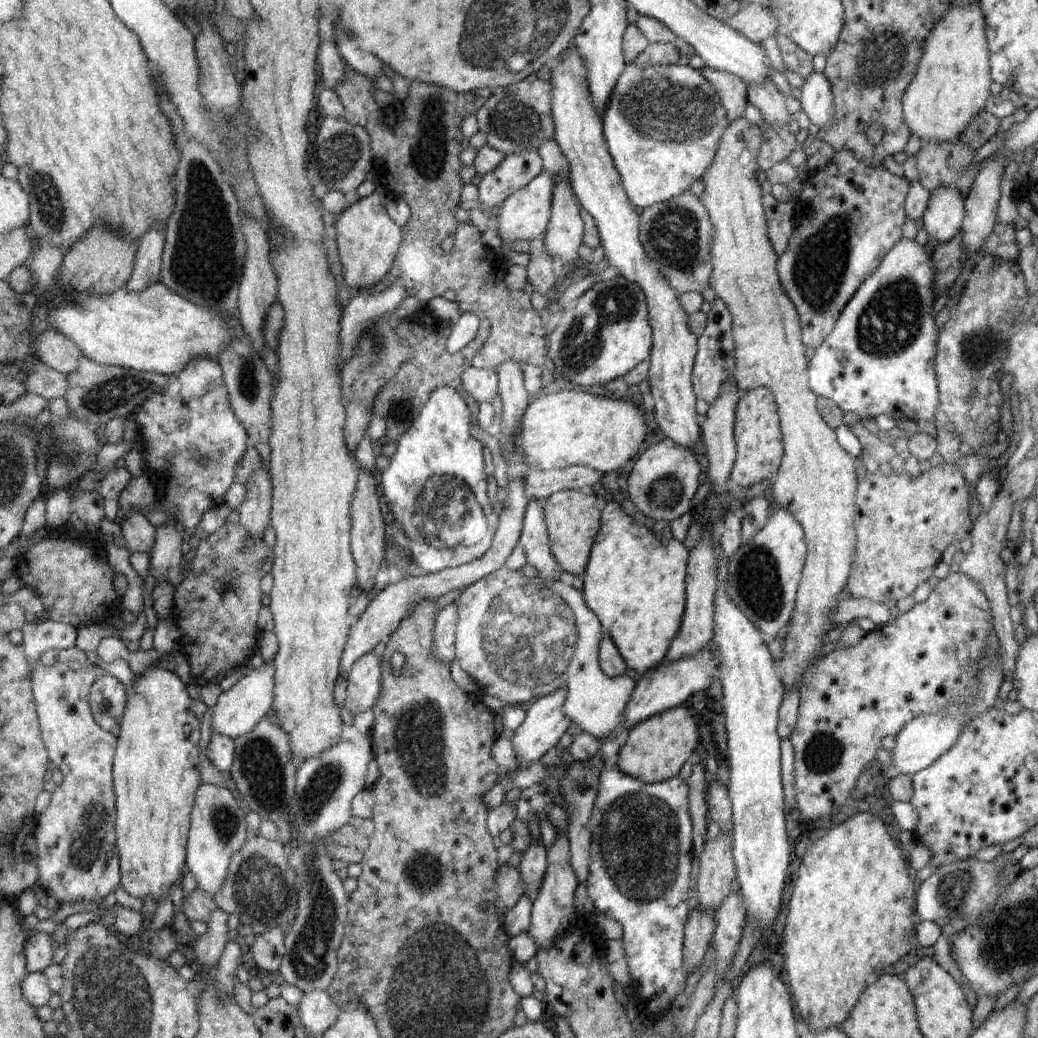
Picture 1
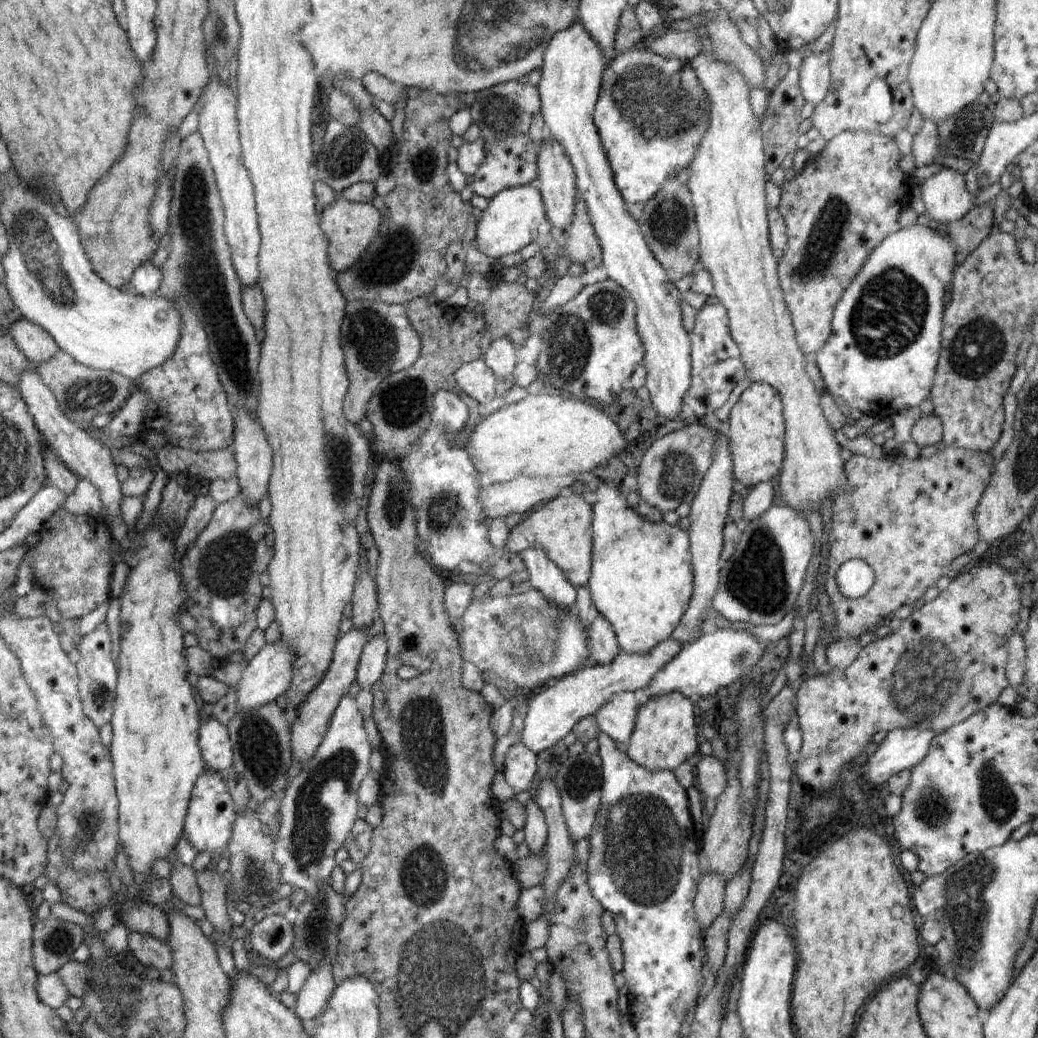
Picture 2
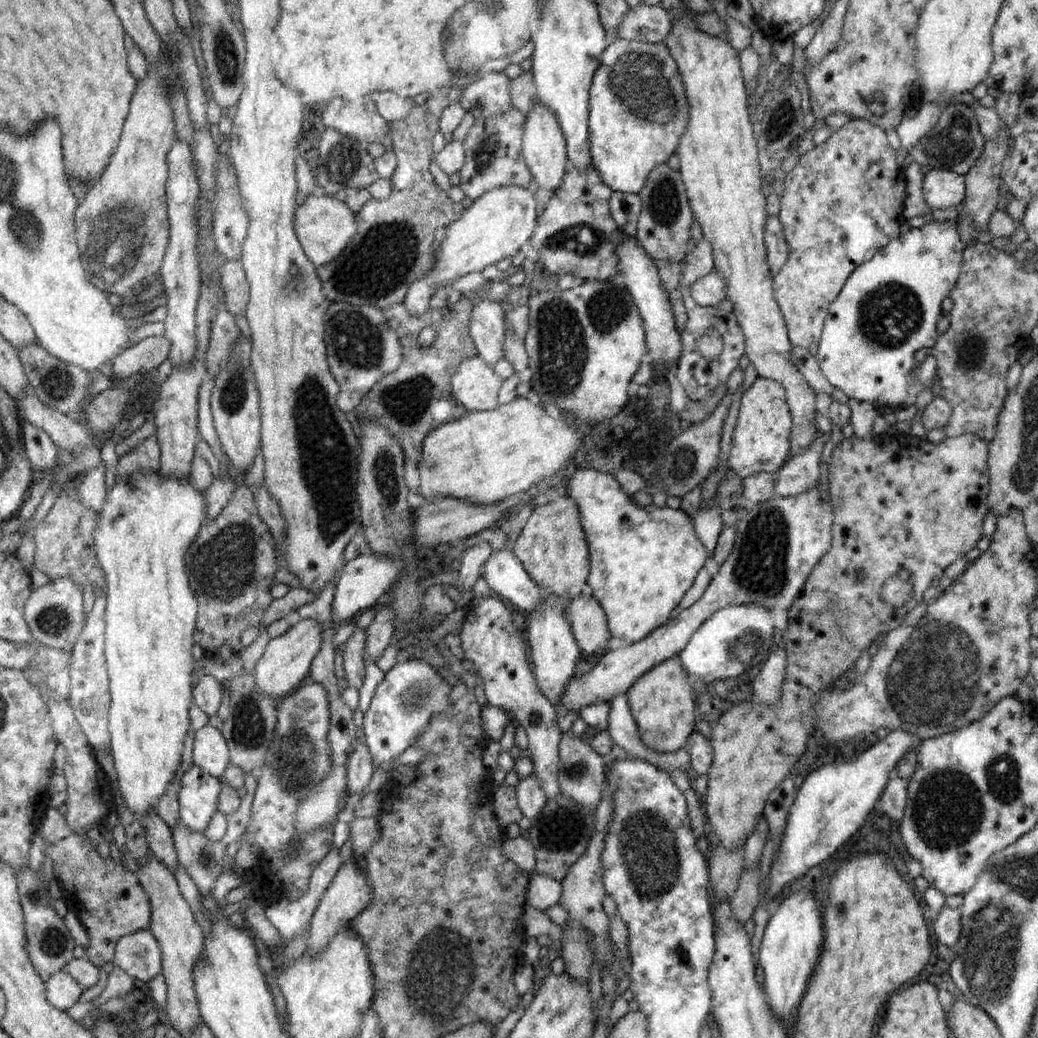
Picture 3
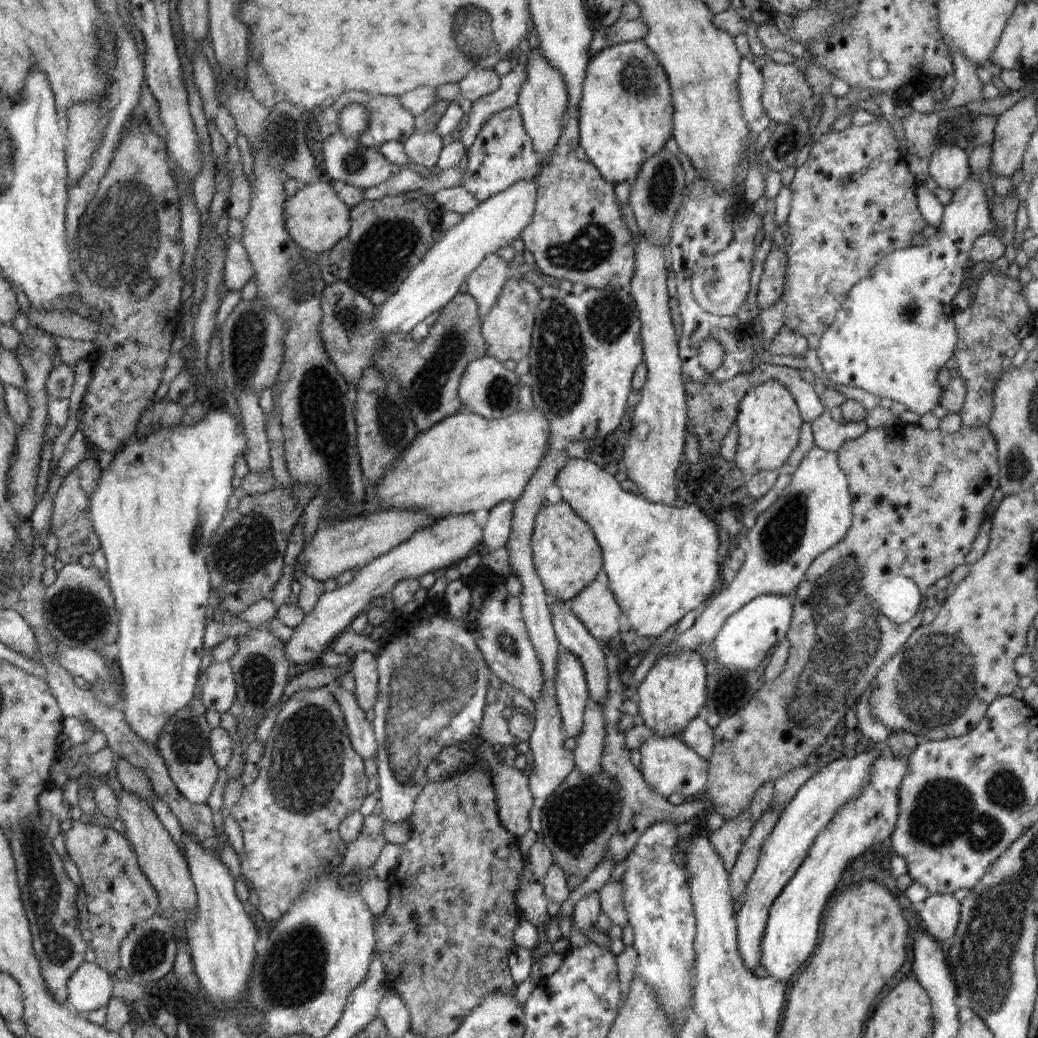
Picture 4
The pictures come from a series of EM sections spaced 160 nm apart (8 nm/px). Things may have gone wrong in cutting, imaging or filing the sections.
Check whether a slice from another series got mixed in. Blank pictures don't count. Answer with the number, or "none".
none

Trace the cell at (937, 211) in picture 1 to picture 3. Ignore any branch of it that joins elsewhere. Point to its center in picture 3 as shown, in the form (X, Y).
(943, 189)

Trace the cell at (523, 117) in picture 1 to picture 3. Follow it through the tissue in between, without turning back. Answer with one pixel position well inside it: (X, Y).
(486, 98)

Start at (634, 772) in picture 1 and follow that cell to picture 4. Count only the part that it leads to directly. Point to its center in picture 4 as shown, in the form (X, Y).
(673, 694)

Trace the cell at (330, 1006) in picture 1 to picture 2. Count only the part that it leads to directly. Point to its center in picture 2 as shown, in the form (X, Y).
(313, 997)

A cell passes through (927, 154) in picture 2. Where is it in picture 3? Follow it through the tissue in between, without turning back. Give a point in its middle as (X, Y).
(913, 128)

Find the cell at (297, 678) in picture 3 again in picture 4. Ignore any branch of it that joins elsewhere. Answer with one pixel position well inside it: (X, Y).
(455, 537)

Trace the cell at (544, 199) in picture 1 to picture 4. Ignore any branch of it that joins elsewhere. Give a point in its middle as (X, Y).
(499, 222)

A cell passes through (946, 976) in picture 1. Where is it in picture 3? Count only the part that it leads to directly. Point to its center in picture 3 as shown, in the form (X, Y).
(977, 1036)

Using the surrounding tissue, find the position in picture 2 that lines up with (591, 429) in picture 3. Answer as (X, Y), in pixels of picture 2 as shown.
(592, 431)

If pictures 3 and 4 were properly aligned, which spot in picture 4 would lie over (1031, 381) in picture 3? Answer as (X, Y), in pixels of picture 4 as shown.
(1034, 378)

